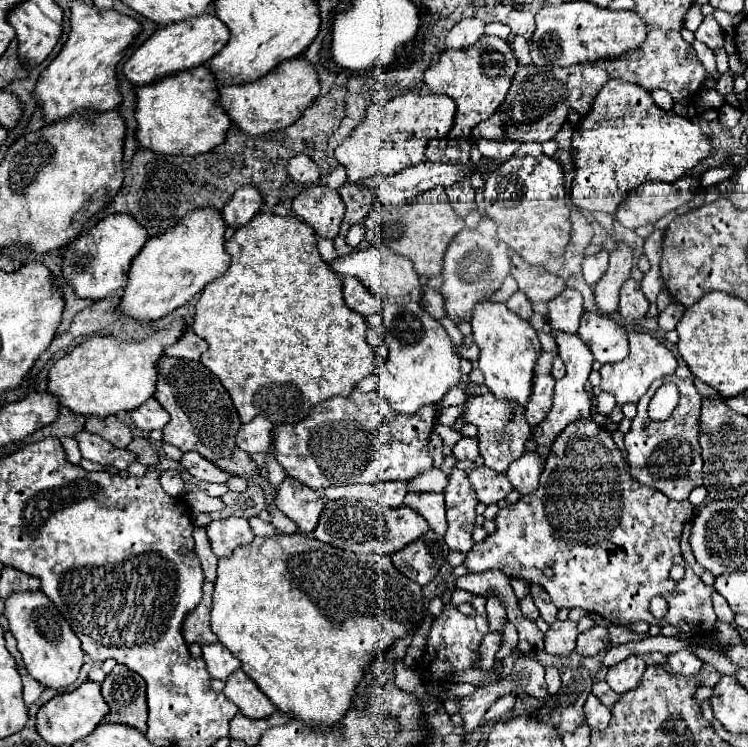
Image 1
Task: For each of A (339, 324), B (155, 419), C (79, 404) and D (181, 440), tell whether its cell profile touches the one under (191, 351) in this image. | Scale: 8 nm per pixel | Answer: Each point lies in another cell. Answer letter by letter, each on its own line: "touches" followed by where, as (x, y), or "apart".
A: touches (201, 339)
B: apart
C: touches (174, 341)
D: touches (181, 357)

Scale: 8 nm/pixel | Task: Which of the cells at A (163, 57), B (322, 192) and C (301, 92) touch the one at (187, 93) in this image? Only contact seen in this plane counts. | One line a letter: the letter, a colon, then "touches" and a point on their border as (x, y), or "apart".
A: touches (170, 74)
B: apart
C: touches (221, 108)

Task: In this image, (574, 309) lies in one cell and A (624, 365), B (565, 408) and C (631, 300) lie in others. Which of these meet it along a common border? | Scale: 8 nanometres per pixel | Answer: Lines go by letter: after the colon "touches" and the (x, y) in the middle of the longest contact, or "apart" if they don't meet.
A: apart
B: touches (564, 331)
C: apart

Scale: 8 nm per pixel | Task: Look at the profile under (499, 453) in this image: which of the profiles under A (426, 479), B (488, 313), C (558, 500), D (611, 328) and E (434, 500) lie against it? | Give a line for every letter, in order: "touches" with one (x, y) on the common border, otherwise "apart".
A: apart
B: touches (506, 398)
C: apart
D: apart
E: apart

